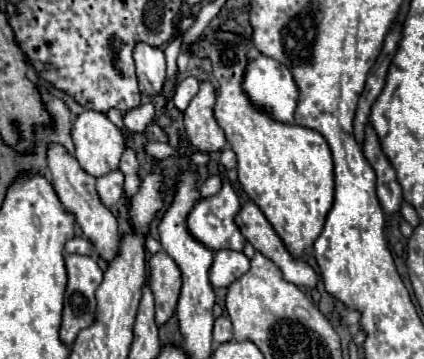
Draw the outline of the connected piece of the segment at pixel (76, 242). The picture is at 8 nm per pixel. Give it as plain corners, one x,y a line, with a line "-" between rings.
72,238
70,242
66,242
66,252
68,252
68,254
94,256
94,246
92,246
92,242
86,240
86,238

